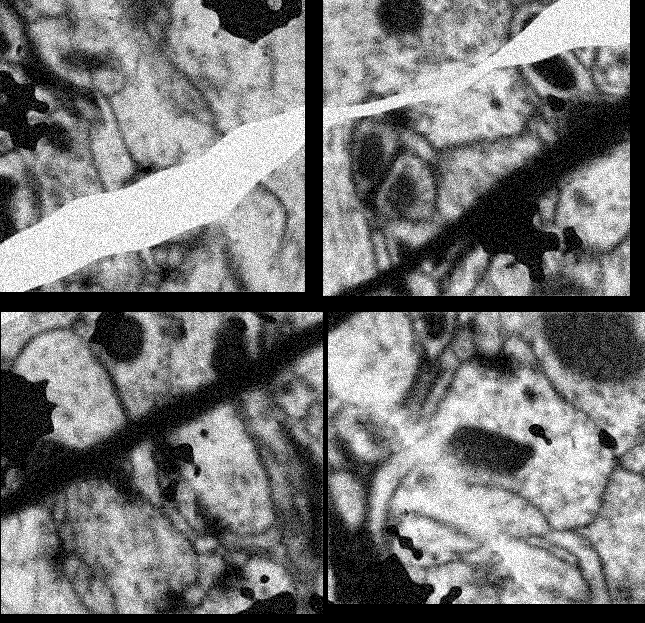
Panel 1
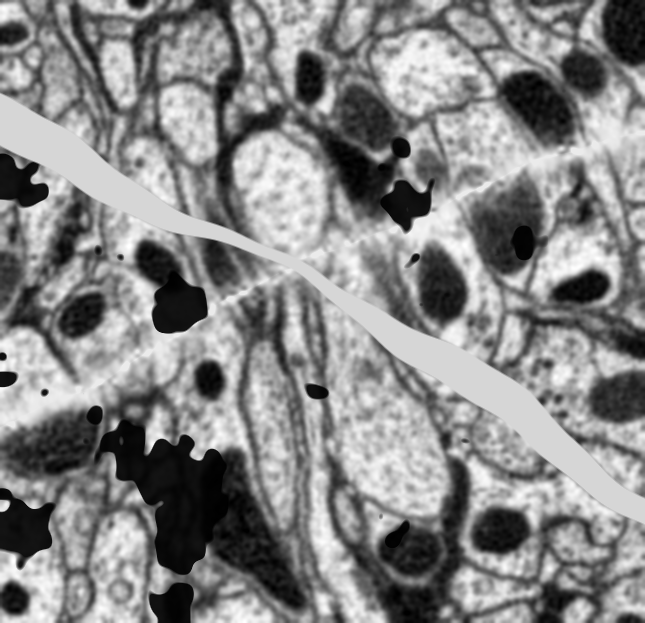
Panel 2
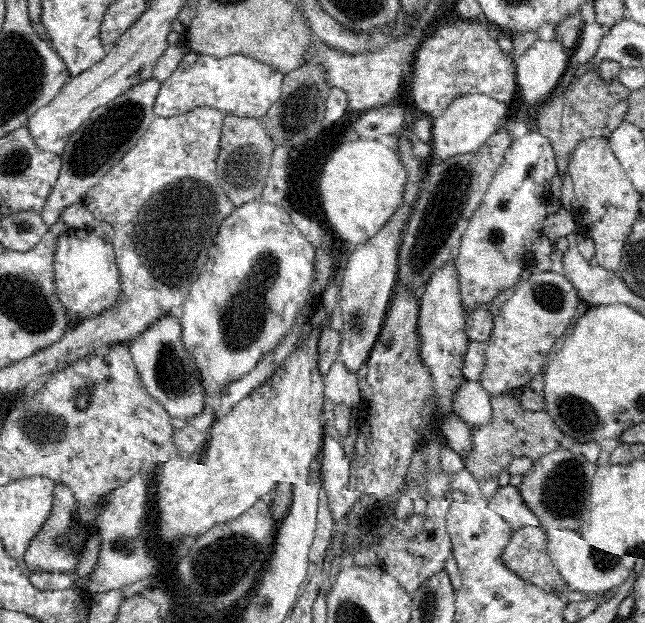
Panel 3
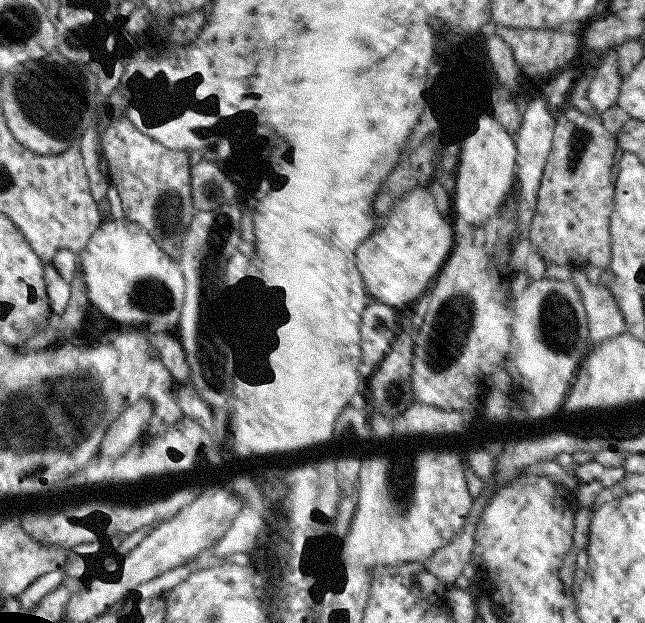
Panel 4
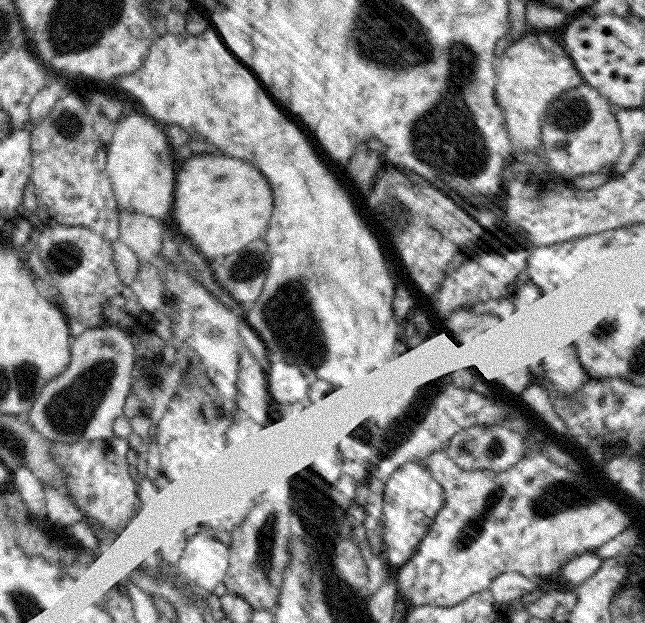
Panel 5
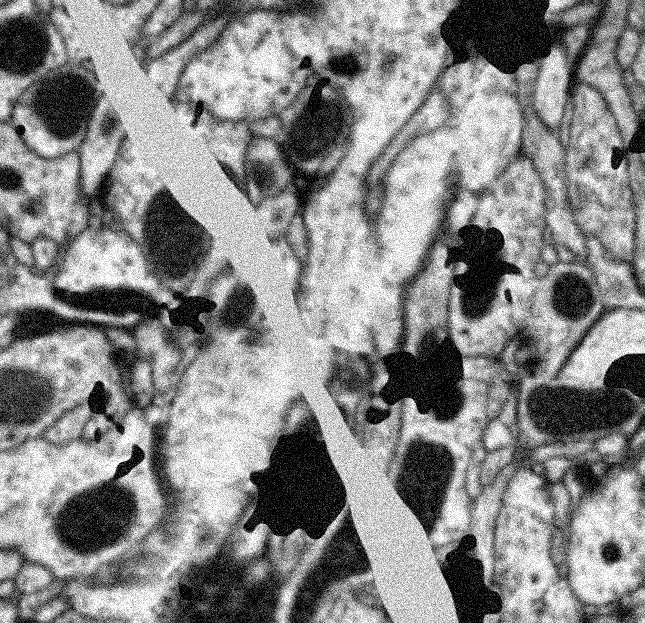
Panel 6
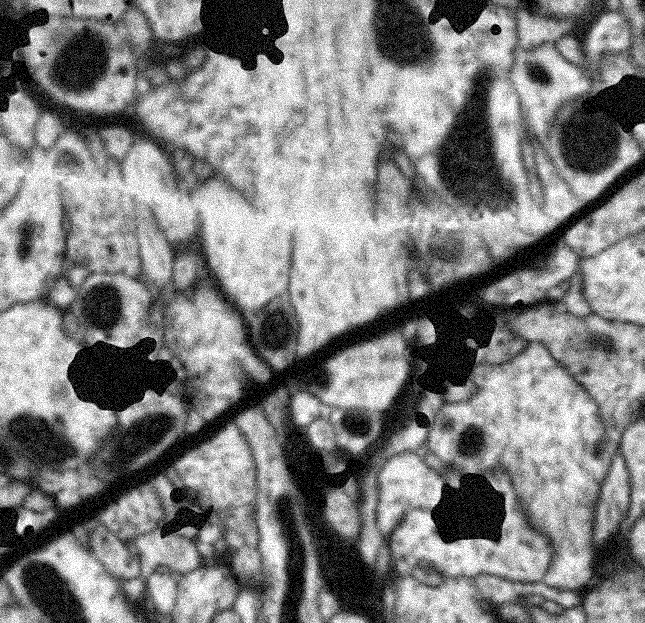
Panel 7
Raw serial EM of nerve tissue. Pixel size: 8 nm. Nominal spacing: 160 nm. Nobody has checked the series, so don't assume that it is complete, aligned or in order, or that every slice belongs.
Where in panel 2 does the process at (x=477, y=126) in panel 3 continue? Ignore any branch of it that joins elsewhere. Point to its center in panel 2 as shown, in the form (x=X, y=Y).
(x=187, y=118)

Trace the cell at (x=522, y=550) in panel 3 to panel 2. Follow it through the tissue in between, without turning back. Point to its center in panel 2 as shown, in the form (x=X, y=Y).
(x=79, y=590)

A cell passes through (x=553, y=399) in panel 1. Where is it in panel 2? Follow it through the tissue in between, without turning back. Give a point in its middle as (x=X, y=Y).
(x=501, y=529)

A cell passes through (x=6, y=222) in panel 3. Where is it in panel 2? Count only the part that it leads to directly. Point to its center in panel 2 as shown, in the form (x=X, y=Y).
(x=644, y=223)

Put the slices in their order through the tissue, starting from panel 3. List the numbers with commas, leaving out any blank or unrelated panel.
3, 2, 6, 4, 1, 7, 5

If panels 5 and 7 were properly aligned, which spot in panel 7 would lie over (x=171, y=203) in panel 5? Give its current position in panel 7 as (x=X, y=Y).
(x=190, y=246)

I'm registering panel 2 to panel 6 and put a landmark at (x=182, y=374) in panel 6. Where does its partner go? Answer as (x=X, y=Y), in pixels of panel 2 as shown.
(x=420, y=393)

